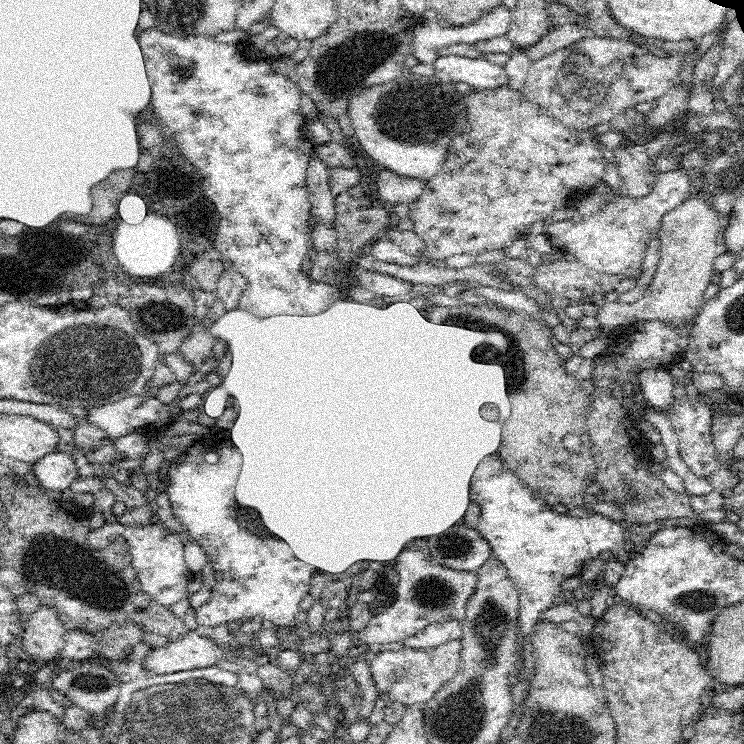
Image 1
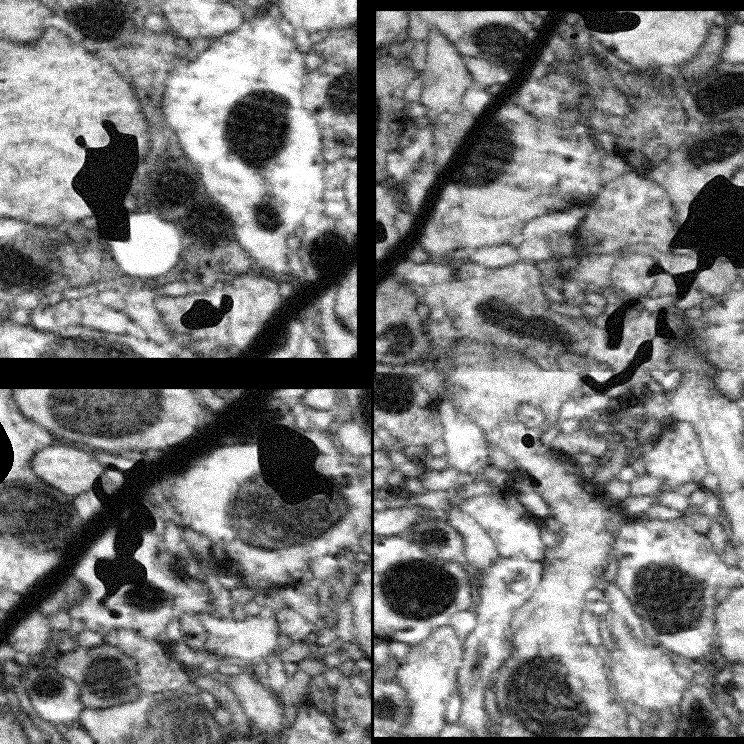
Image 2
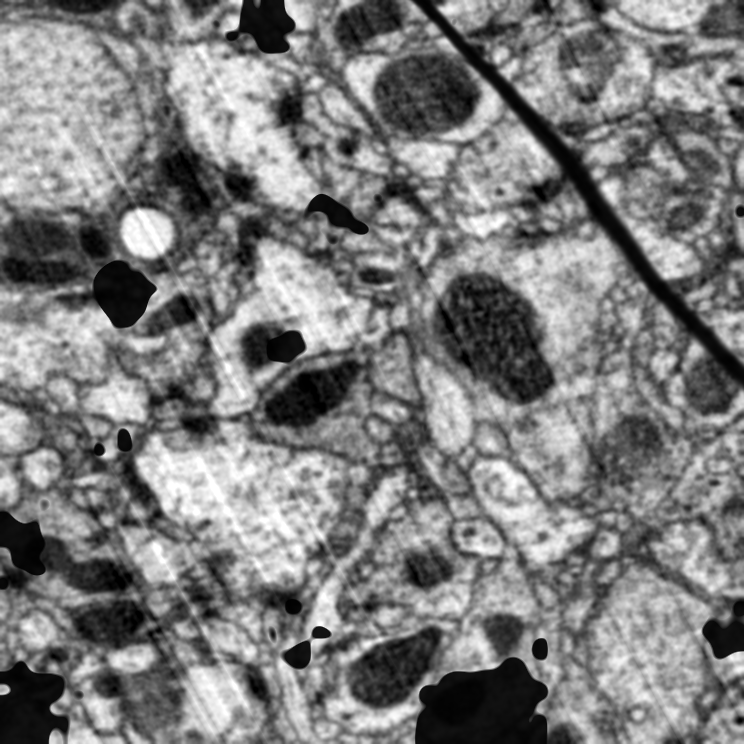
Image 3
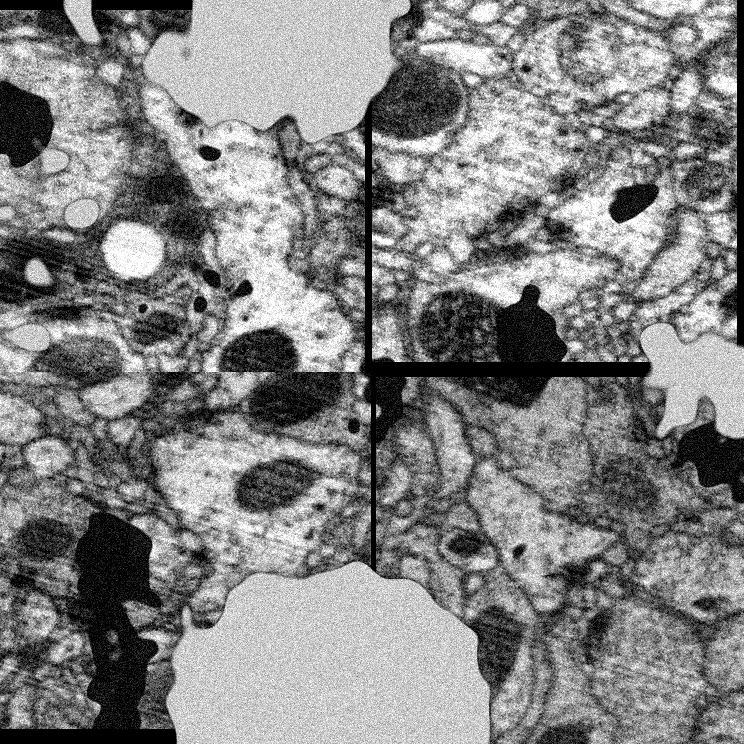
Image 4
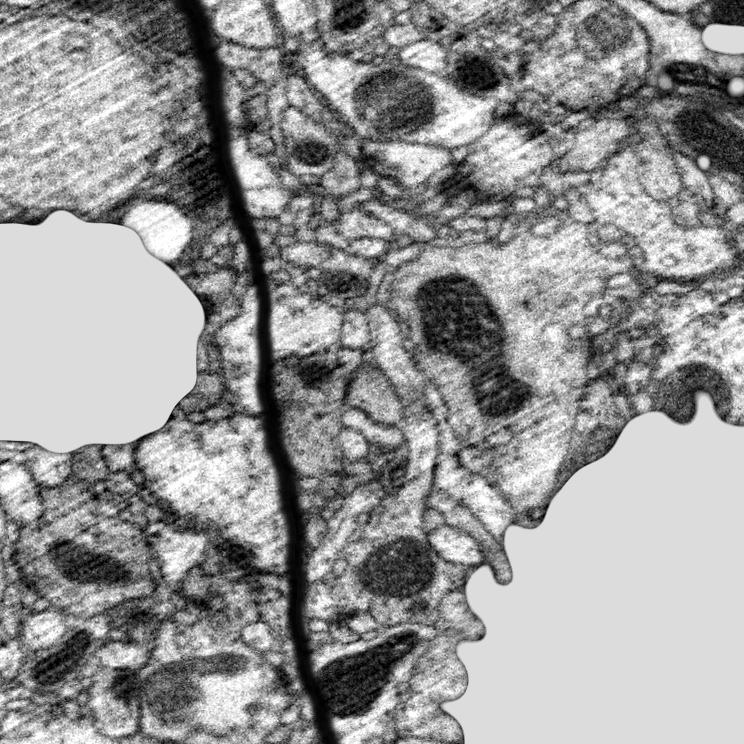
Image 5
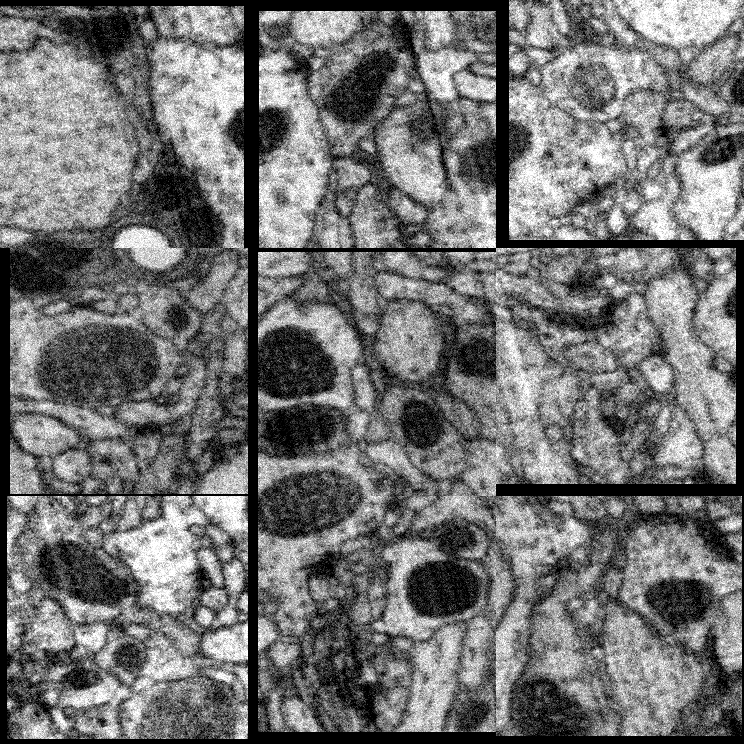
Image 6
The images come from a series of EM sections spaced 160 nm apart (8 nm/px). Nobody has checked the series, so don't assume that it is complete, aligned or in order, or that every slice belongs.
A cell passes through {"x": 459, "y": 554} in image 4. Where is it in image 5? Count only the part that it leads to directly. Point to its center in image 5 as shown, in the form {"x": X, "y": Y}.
{"x": 455, "y": 545}

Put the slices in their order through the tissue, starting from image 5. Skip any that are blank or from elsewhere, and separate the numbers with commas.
5, 3, 4, 1, 6, 2

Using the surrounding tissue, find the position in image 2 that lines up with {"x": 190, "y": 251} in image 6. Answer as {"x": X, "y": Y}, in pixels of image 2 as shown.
{"x": 179, "y": 252}

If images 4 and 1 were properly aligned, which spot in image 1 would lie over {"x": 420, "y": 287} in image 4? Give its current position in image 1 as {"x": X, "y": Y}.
{"x": 427, "y": 297}

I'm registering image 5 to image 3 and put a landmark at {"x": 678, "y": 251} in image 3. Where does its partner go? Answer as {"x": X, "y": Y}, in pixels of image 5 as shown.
{"x": 691, "y": 237}

